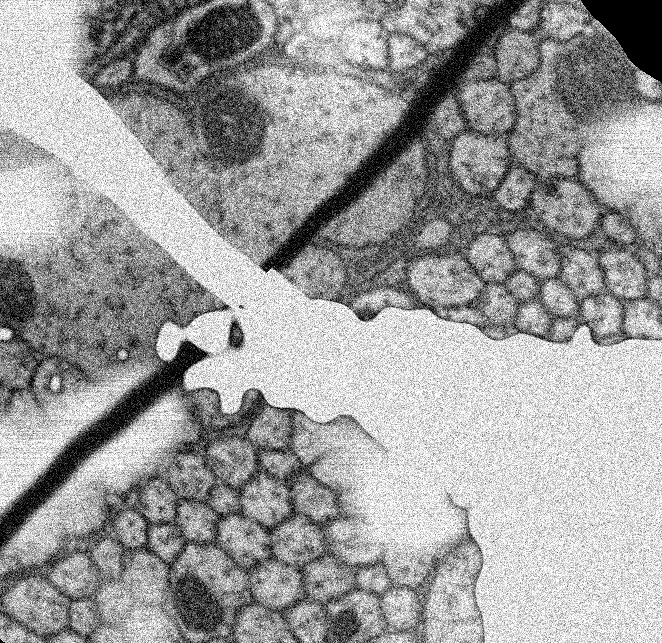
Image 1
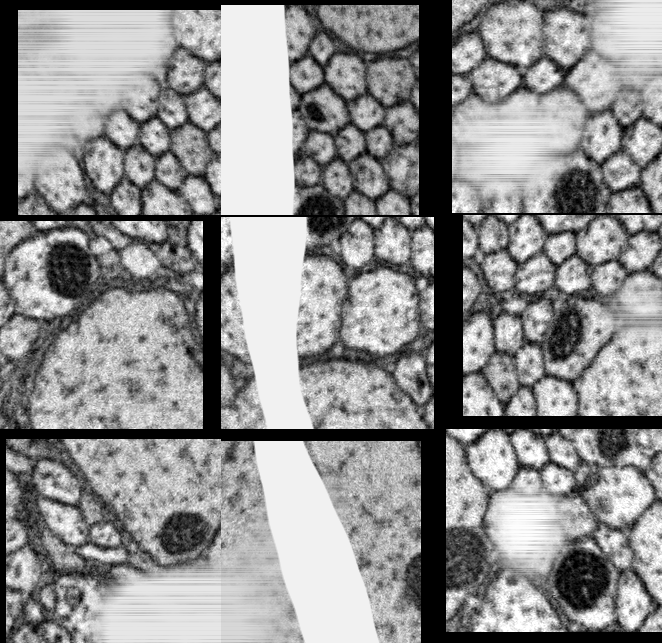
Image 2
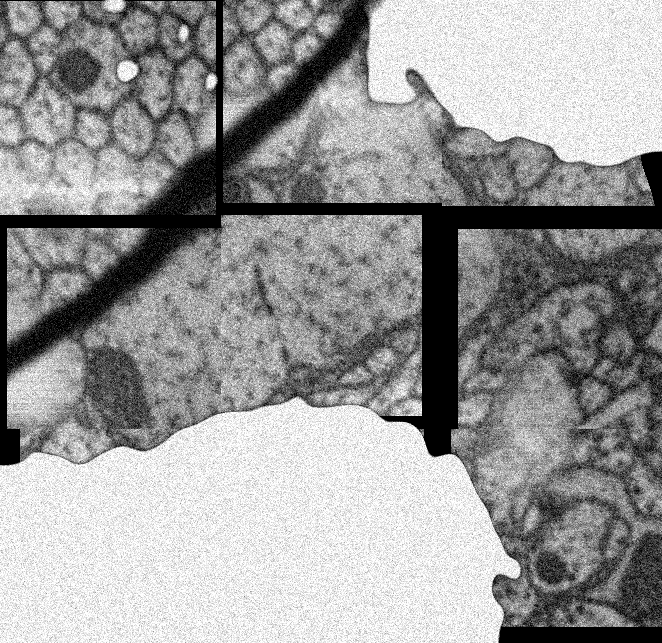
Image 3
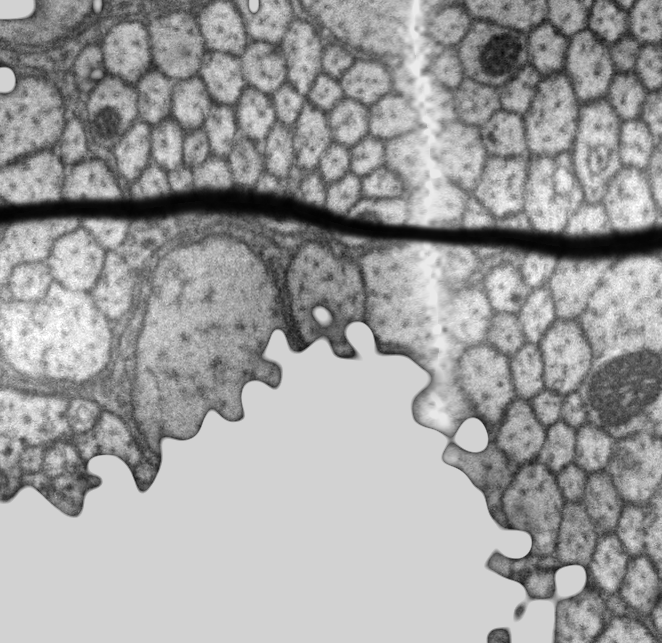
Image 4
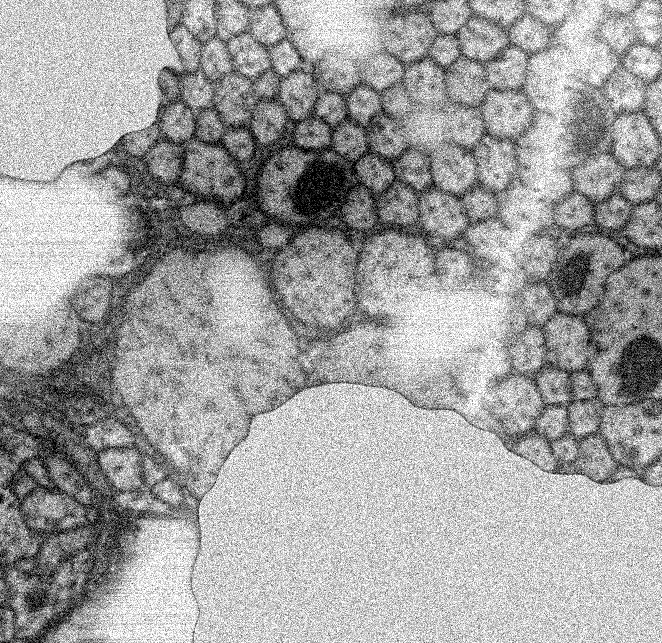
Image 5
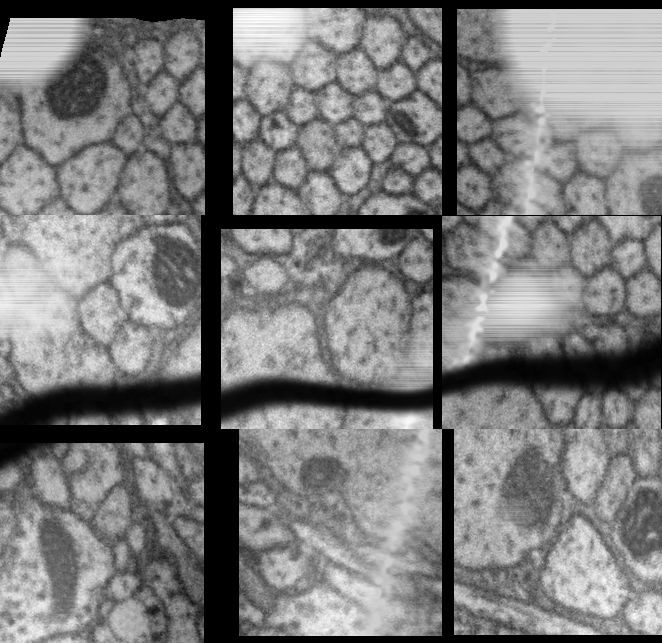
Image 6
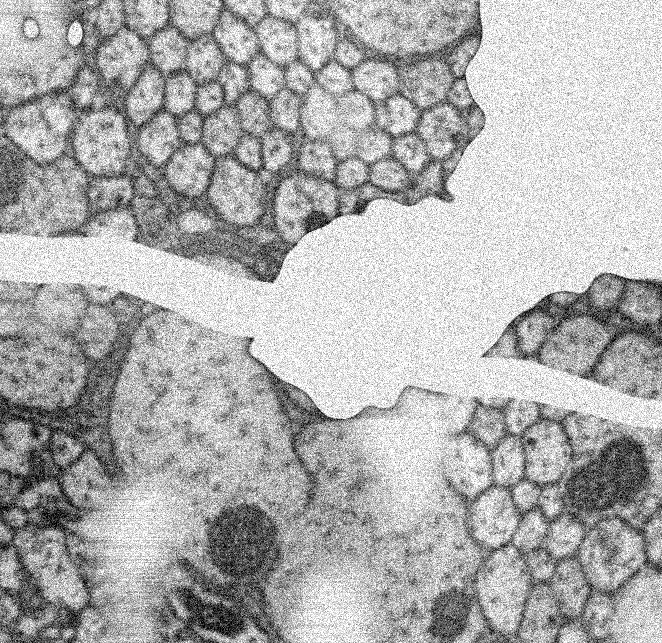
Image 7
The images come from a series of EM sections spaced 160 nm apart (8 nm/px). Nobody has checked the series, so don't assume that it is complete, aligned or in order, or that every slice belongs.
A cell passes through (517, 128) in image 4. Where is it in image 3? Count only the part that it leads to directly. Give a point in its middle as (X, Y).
(138, 31)

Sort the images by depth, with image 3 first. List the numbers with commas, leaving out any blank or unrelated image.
3, 6, 2, 5, 1, 7, 4

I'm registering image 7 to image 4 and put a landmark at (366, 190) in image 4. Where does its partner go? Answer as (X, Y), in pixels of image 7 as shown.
(369, 183)

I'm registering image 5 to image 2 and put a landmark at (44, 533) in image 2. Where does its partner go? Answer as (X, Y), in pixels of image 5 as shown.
(107, 485)

